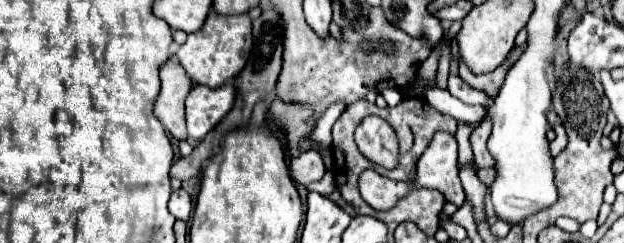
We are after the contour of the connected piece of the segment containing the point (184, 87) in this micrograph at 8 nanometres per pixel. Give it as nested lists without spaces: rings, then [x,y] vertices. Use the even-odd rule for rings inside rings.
[[[173,56],[161,66],[159,76],[161,94],[155,100],[155,116],[161,120],[171,136],[175,136],[177,140],[185,140],[185,98],[191,92],[193,82]]]

